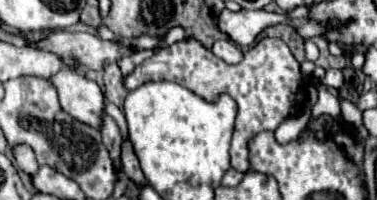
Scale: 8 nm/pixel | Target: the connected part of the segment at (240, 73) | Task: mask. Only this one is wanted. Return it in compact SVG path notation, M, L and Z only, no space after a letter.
M186 37L174 45L158 51L144 63L140 63L134 69L134 73L124 79L124 85L128 87L128 91L132 91L132 89L140 87L142 83L162 81L162 79L180 83L210 103L218 101L218 97L222 93L230 95L236 101L238 115L236 115L236 129L234 129L234 137L232 137L230 157L232 157L232 169L236 169L240 173L250 171L250 157L248 157L250 155L250 149L248 149L250 139L262 131L274 131L282 121L296 117L300 113L300 109L304 105L308 105L306 85L316 87L316 81L304 79L304 75L300 71L300 63L290 53L288 45L284 41L272 39L272 37L260 39L244 55L244 59L236 65L224 63L210 49L206 49L198 39Z

